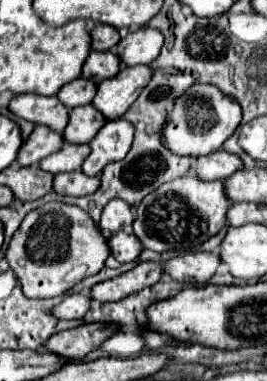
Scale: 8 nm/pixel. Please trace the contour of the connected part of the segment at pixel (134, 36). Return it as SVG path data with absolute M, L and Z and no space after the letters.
M140 27L136 31L130 31L120 43L116 45L116 55L126 67L134 65L150 65L162 49L162 33L156 29Z

